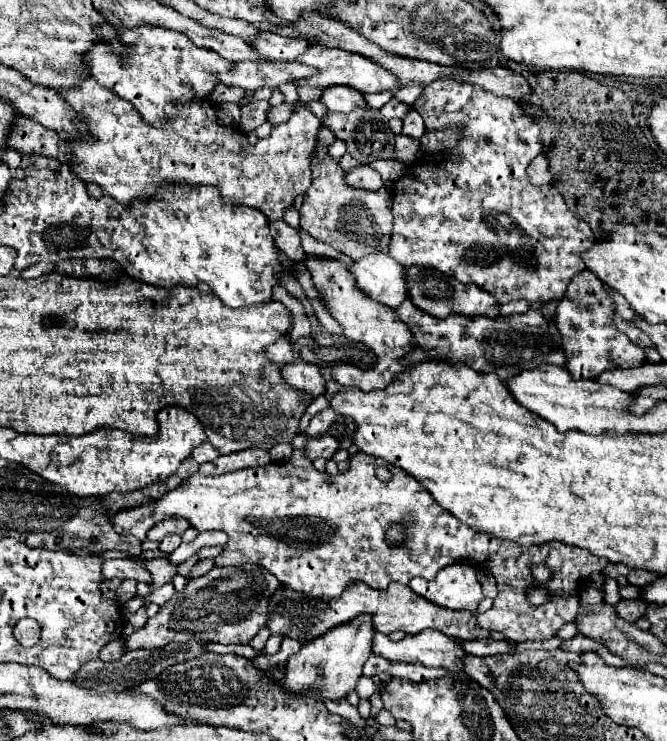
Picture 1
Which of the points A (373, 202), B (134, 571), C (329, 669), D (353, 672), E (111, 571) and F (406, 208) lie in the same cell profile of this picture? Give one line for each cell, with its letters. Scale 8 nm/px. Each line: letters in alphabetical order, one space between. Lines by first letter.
A
B E
C D
F

